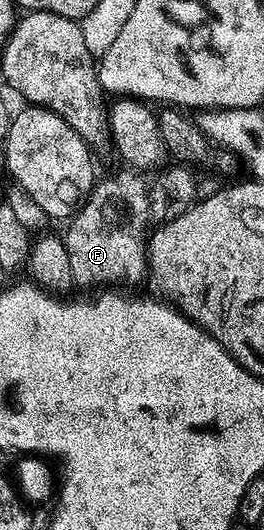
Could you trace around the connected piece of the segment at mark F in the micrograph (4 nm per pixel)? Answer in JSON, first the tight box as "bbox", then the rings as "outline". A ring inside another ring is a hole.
{"bbox":[62,170,149,286],"outline":[[[135,170],[115,172],[98,181],[92,188],[90,196],[83,201],[78,212],[66,221],[67,232],[62,233],[65,250],[69,250],[69,266],[71,279],[78,284],[103,284],[99,286],[131,286],[139,284],[149,276],[147,266],[147,245],[145,233],[149,225],[149,198],[147,197],[148,181],[142,180],[140,173]]]}

